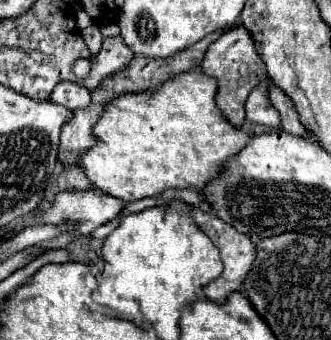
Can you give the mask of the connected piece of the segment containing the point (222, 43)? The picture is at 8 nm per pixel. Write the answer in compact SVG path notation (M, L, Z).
M231 28L227 32L223 32L205 52L203 62L201 62L201 70L203 74L211 76L217 80L217 96L215 102L221 108L223 116L227 118L227 122L231 122L233 126L241 128L245 124L245 100L249 96L249 92L267 78L267 70L263 66L263 60L259 58L253 38L251 34L243 28Z

